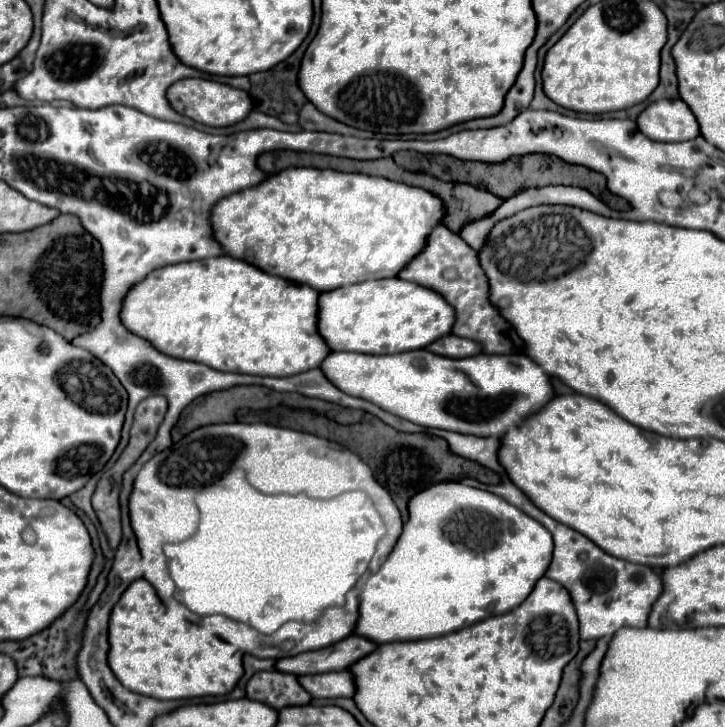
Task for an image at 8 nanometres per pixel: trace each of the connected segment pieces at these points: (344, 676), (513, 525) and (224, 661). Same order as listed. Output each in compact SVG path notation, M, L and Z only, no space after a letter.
M349 670L315 676L299 676L301 686L313 698L351 698L355 696L355 676Z
M459 482L435 484L409 500L409 522L399 542L359 596L355 634L371 638L375 644L421 640L443 636L489 616L509 612L517 608L531 594L537 580L547 574L551 548L551 532L503 498Z
M139 578L115 604L109 624L109 666L131 692L157 700L225 696L243 676L243 652L185 618L167 618L155 588Z

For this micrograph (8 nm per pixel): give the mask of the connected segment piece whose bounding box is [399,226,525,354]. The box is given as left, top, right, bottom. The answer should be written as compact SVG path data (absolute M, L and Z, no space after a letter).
M445 226L431 232L425 250L399 272L399 278L439 292L457 310L453 334L481 342L485 354L517 354L525 350L519 334L489 300L489 284L479 264L479 254L469 244L465 244L461 236L453 234Z

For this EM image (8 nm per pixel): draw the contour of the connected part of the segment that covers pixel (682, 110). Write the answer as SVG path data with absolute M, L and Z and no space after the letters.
M657 100L637 118L639 130L657 142L685 142L697 138L699 124L683 100Z

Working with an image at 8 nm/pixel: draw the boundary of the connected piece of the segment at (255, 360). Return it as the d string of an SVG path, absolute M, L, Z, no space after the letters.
M231 256L213 260L181 262L159 268L147 280L135 284L127 294L121 310L121 322L135 334L149 340L159 352L173 358L185 358L207 364L223 372L261 374L261 376L293 376L319 368L323 358L331 354L325 338L317 328L319 292L307 284L271 276L261 268Z

